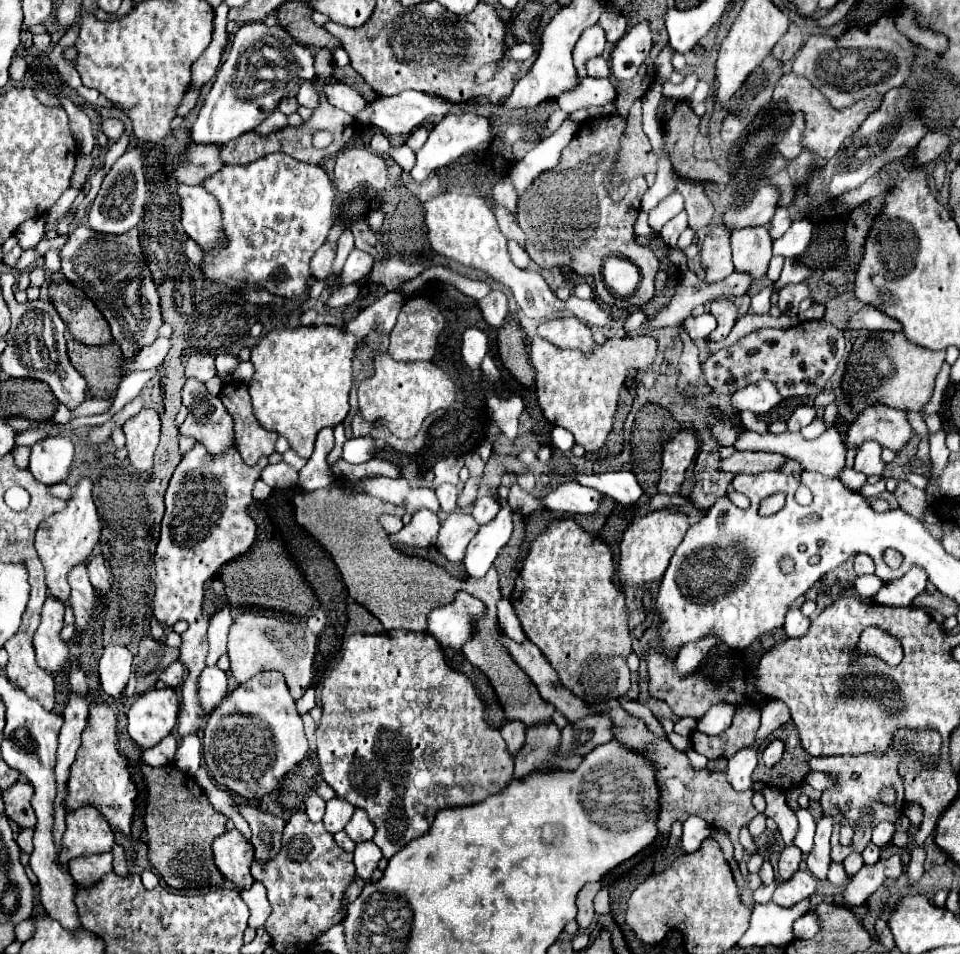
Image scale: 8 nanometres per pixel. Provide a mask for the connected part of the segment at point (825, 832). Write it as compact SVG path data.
M821 817L817 821L817 831L815 831L815 845L807 857L807 867L809 873L819 881L827 881L827 871L831 865L831 829L833 829L833 819L831 817Z

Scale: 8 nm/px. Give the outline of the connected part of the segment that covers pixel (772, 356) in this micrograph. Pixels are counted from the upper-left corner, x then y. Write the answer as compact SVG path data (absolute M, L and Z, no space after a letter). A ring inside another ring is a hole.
M803 321L789 329L757 329L737 341L729 349L709 355L701 367L707 385L719 395L735 393L737 389L767 379L779 387L783 399L819 395L825 383L835 373L845 351L843 331L827 321Z

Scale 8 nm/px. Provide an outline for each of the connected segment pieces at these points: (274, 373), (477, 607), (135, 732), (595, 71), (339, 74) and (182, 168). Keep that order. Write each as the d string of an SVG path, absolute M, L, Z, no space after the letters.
M309 325L271 331L251 351L255 375L249 383L249 395L257 421L265 425L267 431L283 435L299 457L309 459L317 433L323 427L335 427L343 423L351 409L351 363L357 347L369 345L369 349L375 351L383 337L385 335L375 329L367 337L355 337L343 327L333 325Z
M459 591L451 603L433 609L427 617L427 631L441 647L459 651L469 639L475 639L477 625L485 617L485 603Z
M151 689L133 699L127 719L129 737L141 749L157 745L177 725L179 695L175 689Z
M603 57L589 59L589 63L585 63L585 69L587 69L589 77L609 77L611 75L609 61L605 61Z
M349 65L349 67L335 67L335 79L339 79L341 83L347 83L351 85L353 89L357 89L367 101L373 101L377 99L377 93L365 83L365 79Z
M191 145L185 155L179 155L177 167L173 167L177 183L199 185L203 179L217 173L223 167L217 149L219 145Z

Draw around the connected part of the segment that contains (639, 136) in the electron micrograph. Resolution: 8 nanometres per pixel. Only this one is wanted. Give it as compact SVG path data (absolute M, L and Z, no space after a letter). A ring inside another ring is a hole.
M639 99L637 103L633 103L631 113L627 117L627 129L621 141L617 173L623 179L623 184L609 190L613 201L621 201L625 197L628 192L627 185L631 179L657 173L657 155L651 147L649 137L641 129L641 101Z

